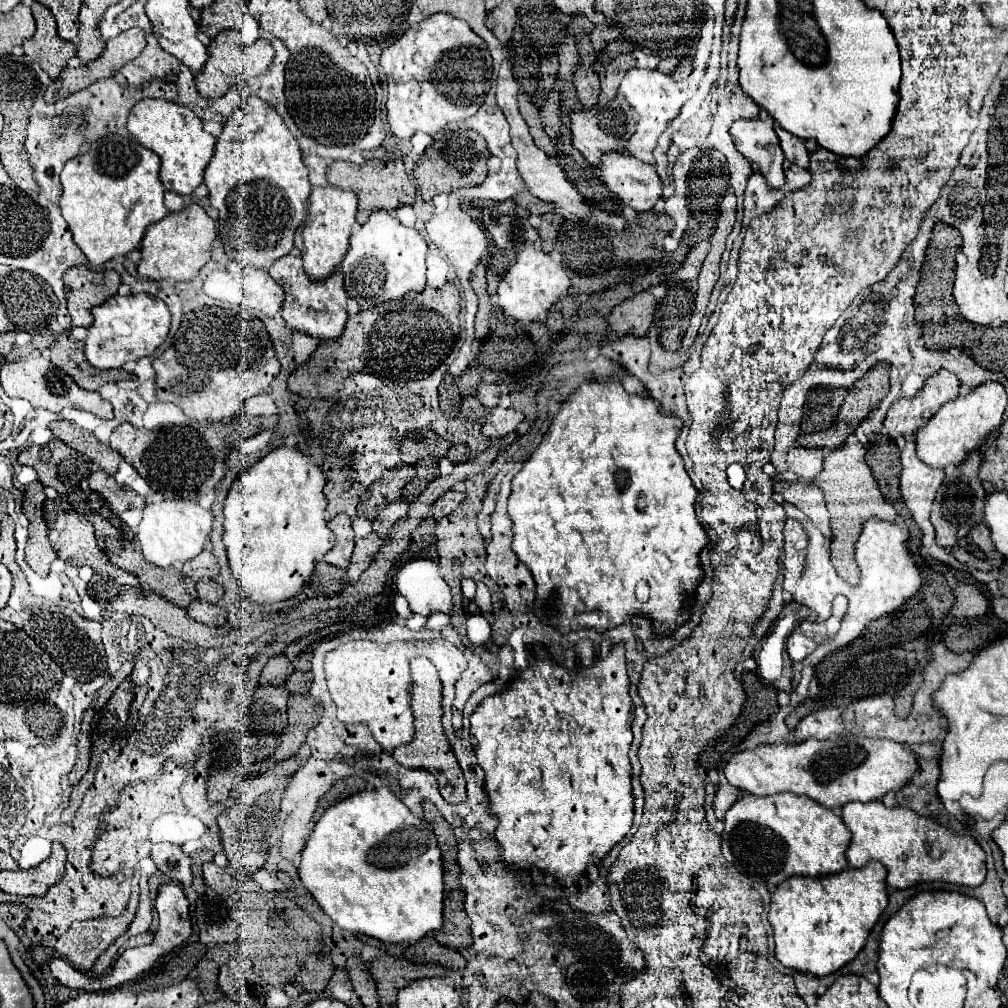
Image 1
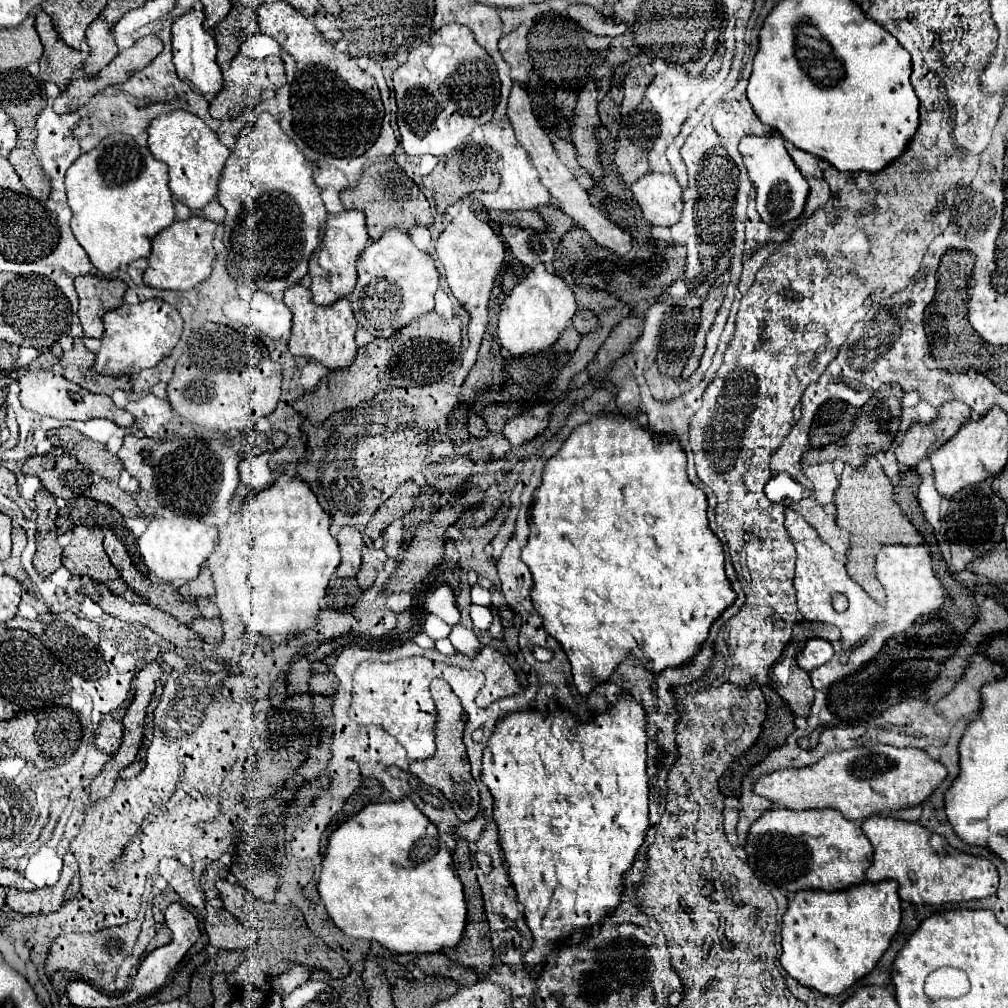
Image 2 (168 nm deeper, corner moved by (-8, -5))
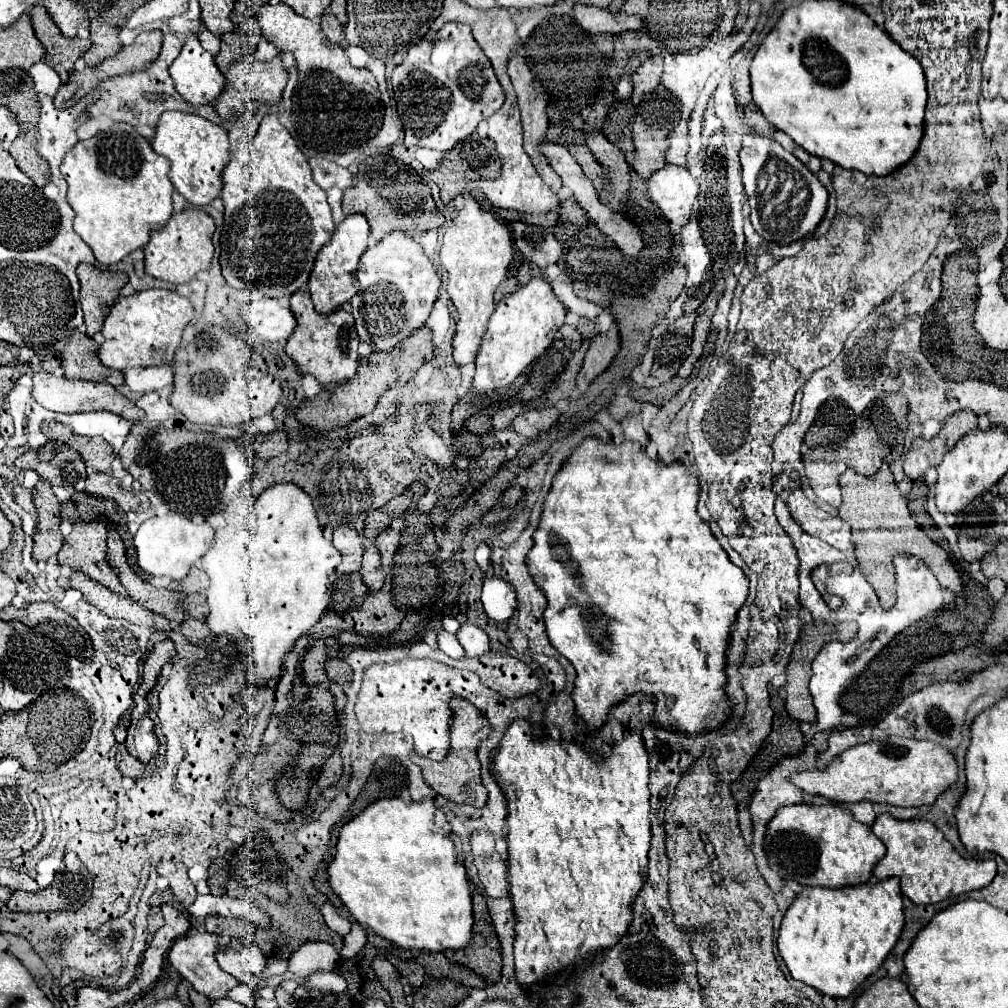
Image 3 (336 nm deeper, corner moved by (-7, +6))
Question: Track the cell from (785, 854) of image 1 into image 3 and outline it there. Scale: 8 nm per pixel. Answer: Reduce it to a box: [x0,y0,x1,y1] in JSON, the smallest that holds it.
[765,805,883,887]

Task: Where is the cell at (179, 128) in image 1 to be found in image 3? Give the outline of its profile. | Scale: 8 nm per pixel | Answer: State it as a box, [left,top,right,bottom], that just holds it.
[151,111,229,207]

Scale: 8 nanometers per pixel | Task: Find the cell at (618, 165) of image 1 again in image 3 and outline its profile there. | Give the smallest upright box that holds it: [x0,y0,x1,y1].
[647,165,699,223]

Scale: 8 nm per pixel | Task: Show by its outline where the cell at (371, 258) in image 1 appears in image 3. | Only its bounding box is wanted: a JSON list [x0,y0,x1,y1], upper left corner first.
[351,231,441,351]

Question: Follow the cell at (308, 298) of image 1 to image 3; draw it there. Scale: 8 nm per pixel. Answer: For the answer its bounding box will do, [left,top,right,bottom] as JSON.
[285,291,359,387]

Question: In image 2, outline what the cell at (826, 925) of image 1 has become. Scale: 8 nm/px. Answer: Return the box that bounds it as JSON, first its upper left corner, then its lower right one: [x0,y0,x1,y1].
[782,880,900,996]

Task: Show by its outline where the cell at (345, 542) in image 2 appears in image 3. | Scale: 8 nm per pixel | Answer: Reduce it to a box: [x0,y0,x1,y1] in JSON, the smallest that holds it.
[333,525,363,573]

